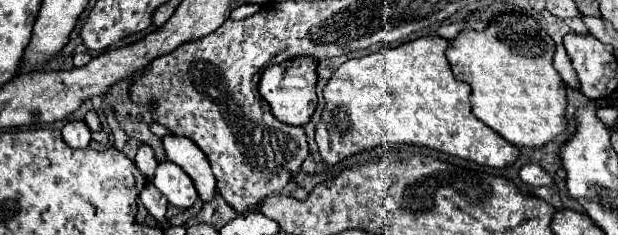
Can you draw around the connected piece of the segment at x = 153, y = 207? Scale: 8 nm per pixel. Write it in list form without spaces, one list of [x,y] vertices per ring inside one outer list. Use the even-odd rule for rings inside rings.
[[[146,185],[146,191],[140,193],[140,201],[148,209],[148,213],[154,215],[156,219],[162,219],[164,217],[166,207],[168,207],[168,201],[166,201],[166,197],[154,185]]]

